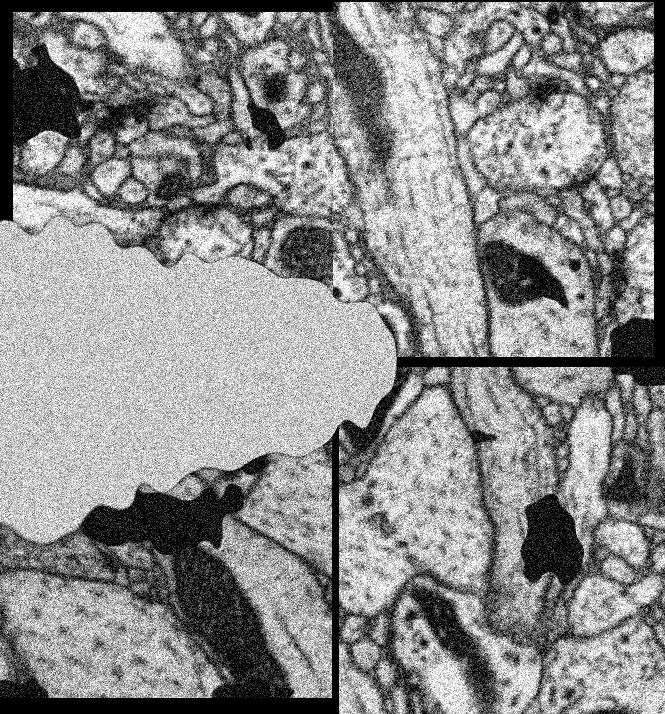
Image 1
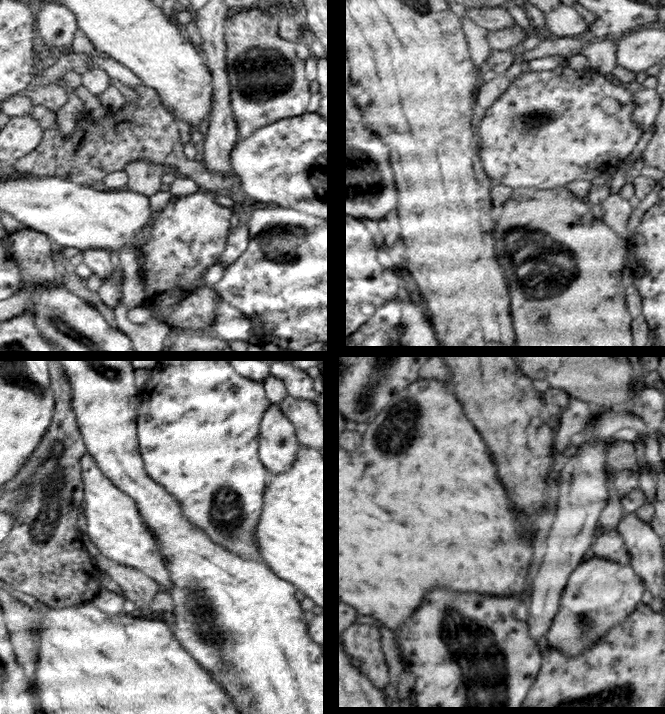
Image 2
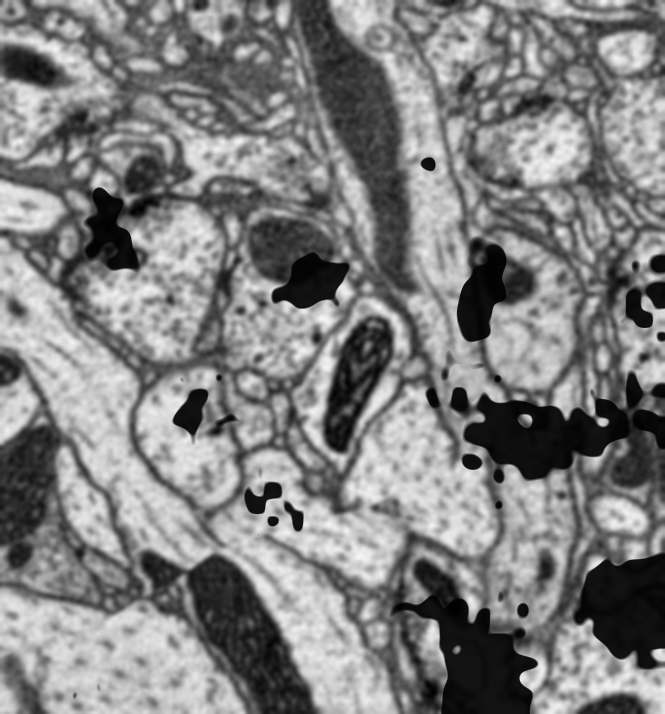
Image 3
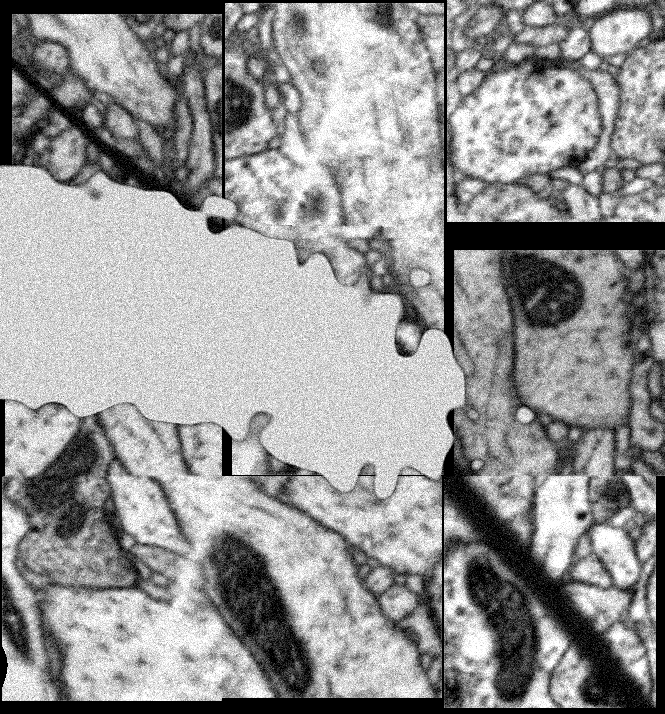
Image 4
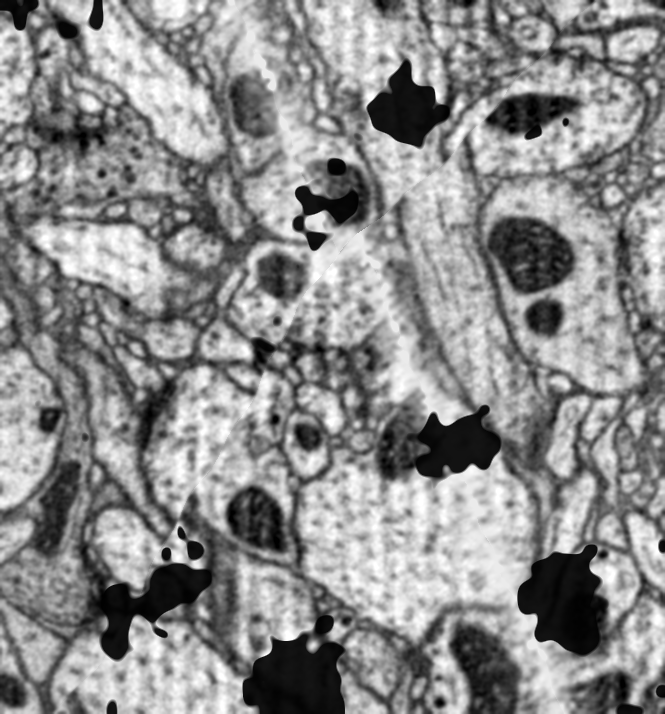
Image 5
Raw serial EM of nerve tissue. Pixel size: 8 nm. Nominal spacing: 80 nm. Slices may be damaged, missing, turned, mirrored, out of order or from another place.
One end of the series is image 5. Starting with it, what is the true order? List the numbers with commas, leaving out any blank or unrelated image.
5, 2, 4, 1, 3

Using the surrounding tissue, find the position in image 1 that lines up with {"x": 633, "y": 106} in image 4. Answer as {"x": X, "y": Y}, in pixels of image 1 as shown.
{"x": 639, "y": 129}

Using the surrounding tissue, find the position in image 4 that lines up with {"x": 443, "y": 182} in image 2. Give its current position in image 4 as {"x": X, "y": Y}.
{"x": 401, "y": 201}

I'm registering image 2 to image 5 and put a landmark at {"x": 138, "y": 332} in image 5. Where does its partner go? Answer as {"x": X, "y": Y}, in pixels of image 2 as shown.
{"x": 138, "y": 304}

